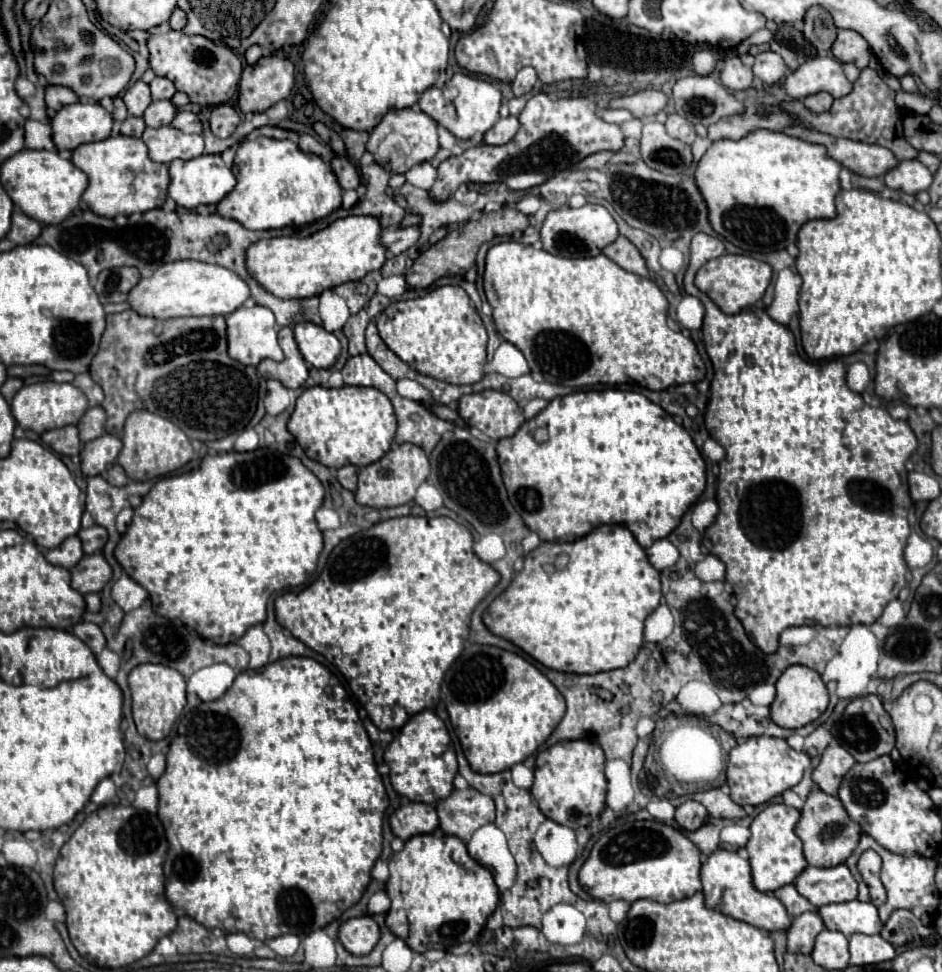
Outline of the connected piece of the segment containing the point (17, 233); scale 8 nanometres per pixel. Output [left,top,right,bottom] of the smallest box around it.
[7,211,43,245]

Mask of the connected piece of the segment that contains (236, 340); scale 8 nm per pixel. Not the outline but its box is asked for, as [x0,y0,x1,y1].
[227,305,283,365]

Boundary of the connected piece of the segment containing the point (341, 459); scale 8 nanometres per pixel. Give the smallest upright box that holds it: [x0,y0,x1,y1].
[287,387,395,467]

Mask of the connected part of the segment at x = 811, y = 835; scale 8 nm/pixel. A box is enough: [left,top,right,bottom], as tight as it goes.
[795,791,861,867]

